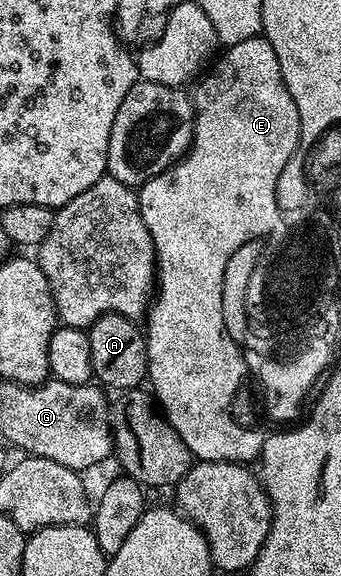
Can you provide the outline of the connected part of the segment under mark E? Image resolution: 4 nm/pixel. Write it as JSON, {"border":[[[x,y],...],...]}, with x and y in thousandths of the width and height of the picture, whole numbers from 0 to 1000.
{"border":[[[783,66],[710,69],[654,90],[572,144],[575,163],[560,172],[575,214],[548,267],[405,330],[416,382],[457,432],[463,498],[428,545],[431,661],[446,663],[440,677],[481,727],[534,757],[534,771],[545,771],[566,797],[739,806],[760,797],[780,753],[762,748],[748,724],[716,726],[713,701],[689,698],[692,684],[724,682],[727,674],[716,668],[704,618],[648,573],[642,493],[674,444],[707,420],[736,415],[739,406],[762,406],[774,399],[774,378],[809,372],[798,365],[798,349],[815,342],[809,321],[856,266],[883,259],[886,245],[862,167],[850,167],[850,153],[827,139],[815,97],[804,97],[804,83],[792,83]]]}

